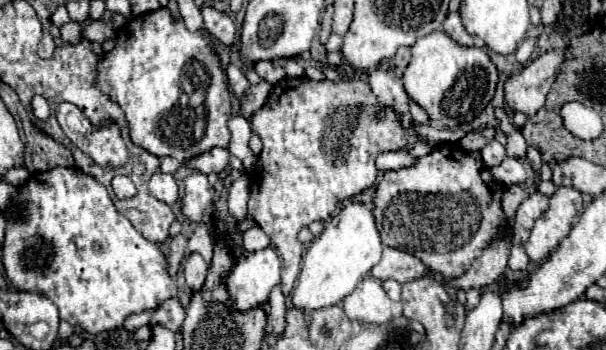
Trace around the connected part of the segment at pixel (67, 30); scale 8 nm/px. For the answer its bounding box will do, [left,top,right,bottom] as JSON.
[60,22,82,42]

